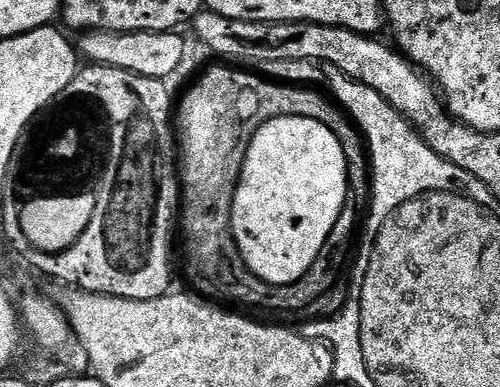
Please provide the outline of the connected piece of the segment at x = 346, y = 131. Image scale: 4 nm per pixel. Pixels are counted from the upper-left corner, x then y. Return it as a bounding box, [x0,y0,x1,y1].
[241,74,370,205]

